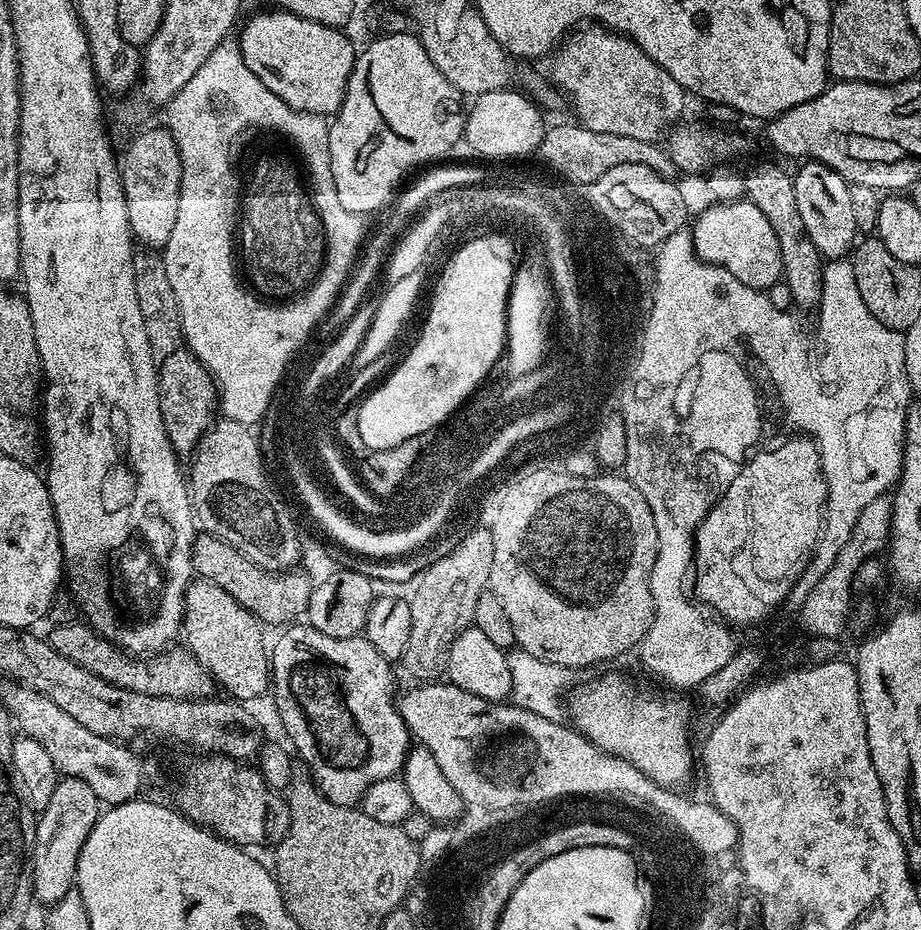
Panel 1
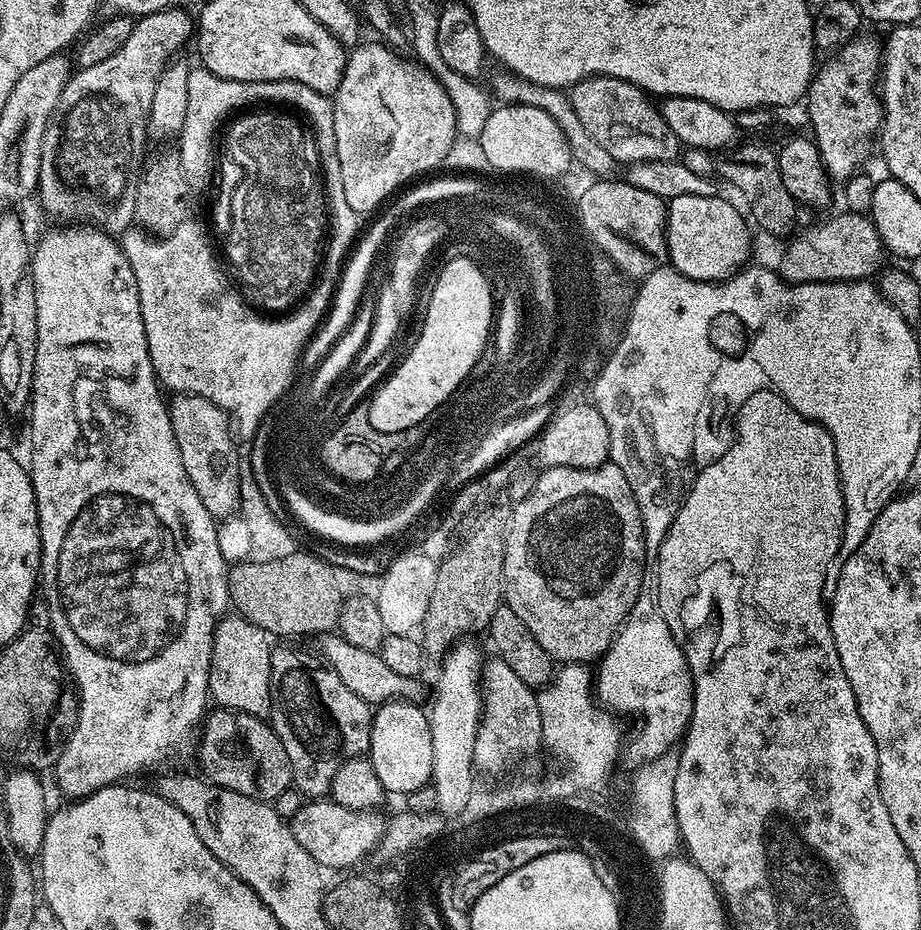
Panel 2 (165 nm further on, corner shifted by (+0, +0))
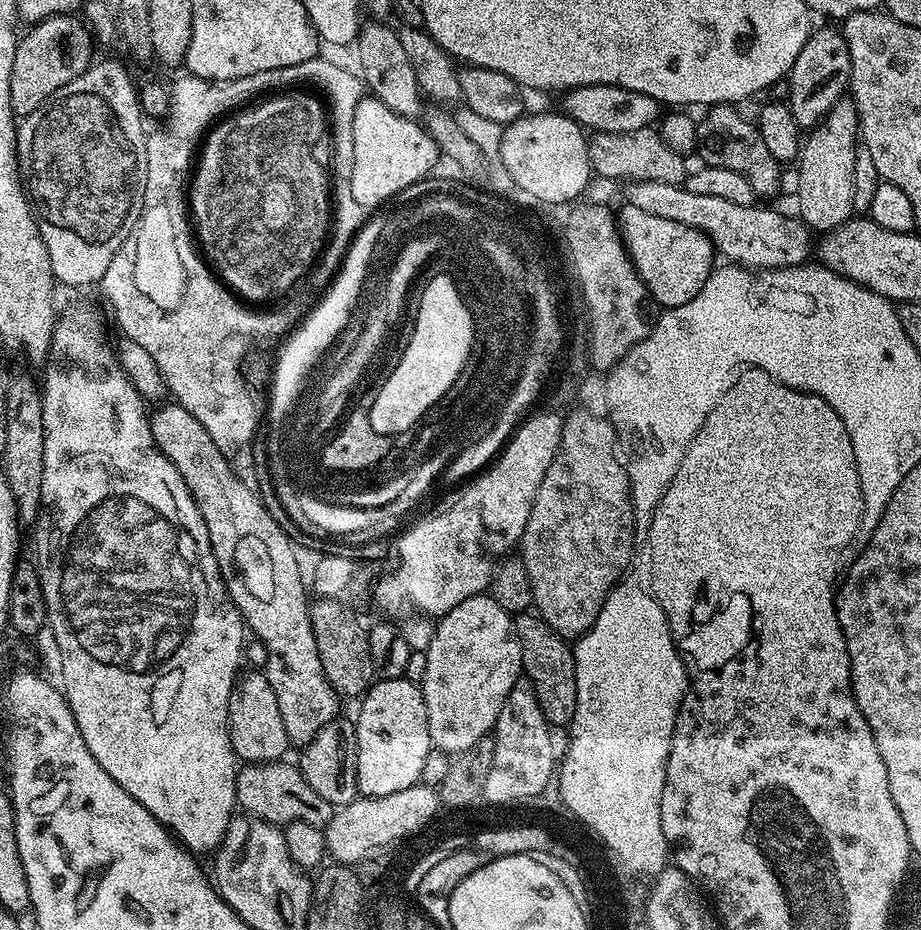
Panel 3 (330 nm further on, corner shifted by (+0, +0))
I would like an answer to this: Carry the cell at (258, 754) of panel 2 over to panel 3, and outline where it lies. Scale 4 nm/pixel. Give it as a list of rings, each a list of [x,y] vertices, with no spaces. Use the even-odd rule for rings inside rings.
[[[275,760],[269,764],[244,764],[236,772],[236,802],[247,815],[256,816],[268,824],[287,826],[294,822],[306,822],[323,826],[331,818],[334,805],[326,802],[322,794],[310,790],[310,782],[302,778],[295,763]]]

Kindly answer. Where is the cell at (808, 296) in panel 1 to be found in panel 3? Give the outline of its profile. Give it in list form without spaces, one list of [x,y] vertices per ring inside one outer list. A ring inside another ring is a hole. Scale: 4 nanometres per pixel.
[[[714,104],[707,109],[704,117],[699,117],[696,125],[696,152],[703,163],[710,168],[734,170],[734,174],[742,174],[746,182],[756,191],[757,197],[772,196],[780,188],[781,161],[766,150],[766,142],[762,142],[762,134],[751,119],[736,113],[731,104]]]

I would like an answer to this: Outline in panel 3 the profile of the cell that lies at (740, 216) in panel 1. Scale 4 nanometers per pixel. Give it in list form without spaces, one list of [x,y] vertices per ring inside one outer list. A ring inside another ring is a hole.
[[[625,203],[623,207],[618,212],[618,228],[632,265],[642,278],[649,297],[657,305],[660,303],[659,307],[664,310],[690,302],[690,298],[702,290],[706,278],[710,278],[714,270],[712,239],[690,226],[682,226],[682,222],[670,222],[670,218],[646,214],[646,210],[638,210],[638,206],[633,204]]]

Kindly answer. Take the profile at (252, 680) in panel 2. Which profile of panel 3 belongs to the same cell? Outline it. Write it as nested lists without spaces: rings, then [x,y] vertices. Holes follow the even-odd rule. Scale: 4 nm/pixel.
[[[263,671],[246,672],[237,679],[228,699],[228,733],[232,739],[233,757],[244,764],[284,760],[284,751],[290,748],[290,741],[282,722],[282,710],[278,710],[278,697]]]

